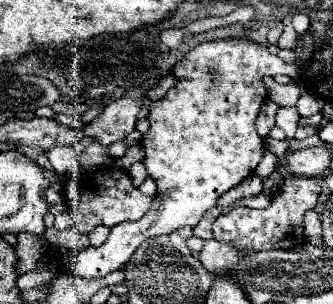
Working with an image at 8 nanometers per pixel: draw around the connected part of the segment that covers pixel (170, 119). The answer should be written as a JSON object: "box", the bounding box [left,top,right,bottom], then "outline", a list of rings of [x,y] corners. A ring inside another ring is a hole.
{"box":[63,38,299,278],"outline":[[[227,38],[227,40],[205,42],[205,44],[199,44],[197,48],[189,50],[189,52],[187,52],[187,54],[185,54],[185,56],[183,56],[175,66],[173,66],[171,74],[173,74],[179,82],[177,82],[173,88],[169,88],[169,92],[165,94],[163,100],[151,104],[151,108],[149,108],[149,122],[151,122],[151,128],[149,128],[149,132],[141,138],[141,148],[145,150],[143,164],[145,164],[147,176],[153,178],[153,182],[157,184],[157,194],[155,194],[155,198],[153,198],[151,210],[149,210],[141,220],[135,220],[135,222],[121,222],[121,224],[117,224],[115,228],[111,228],[111,234],[109,234],[109,238],[107,238],[107,242],[105,242],[103,246],[99,246],[99,248],[89,246],[87,250],[79,252],[79,256],[77,256],[77,260],[75,260],[73,264],[69,264],[67,268],[63,266],[63,272],[81,274],[81,276],[85,276],[85,278],[101,278],[101,276],[105,276],[105,274],[109,274],[109,272],[113,272],[113,270],[123,268],[123,264],[133,256],[133,252],[135,252],[135,250],[137,250],[137,248],[139,248],[147,238],[163,236],[163,234],[169,236],[171,232],[175,232],[175,230],[179,230],[179,228],[183,228],[183,226],[191,226],[191,228],[193,228],[193,226],[201,220],[201,216],[205,214],[205,210],[213,208],[213,206],[217,204],[217,200],[219,200],[221,194],[225,194],[227,190],[231,190],[233,186],[237,186],[241,180],[245,180],[247,176],[251,176],[253,170],[257,168],[257,164],[259,164],[261,158],[263,158],[265,144],[263,144],[263,138],[257,134],[257,128],[255,128],[255,118],[257,118],[257,114],[261,112],[261,106],[263,106],[263,102],[265,102],[265,98],[267,98],[267,90],[265,90],[261,78],[263,78],[263,76],[275,76],[275,74],[293,74],[293,76],[297,74],[297,76],[299,76],[299,68],[285,64],[279,56],[271,54],[267,48],[263,48],[259,42],[255,42],[255,40],[251,40],[251,38]]]}

